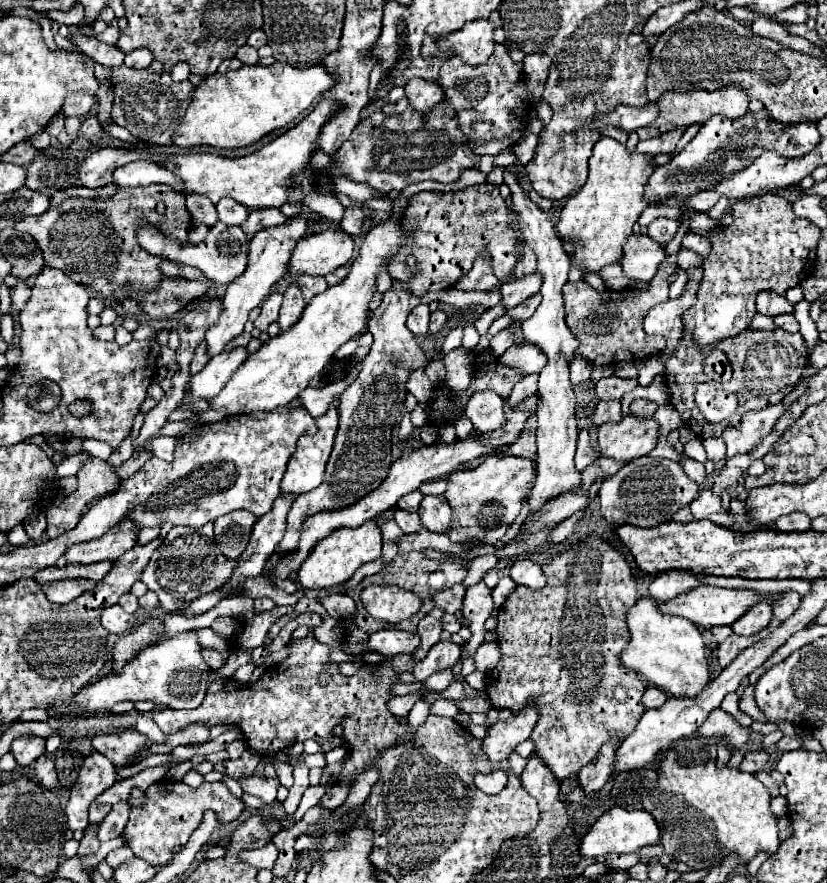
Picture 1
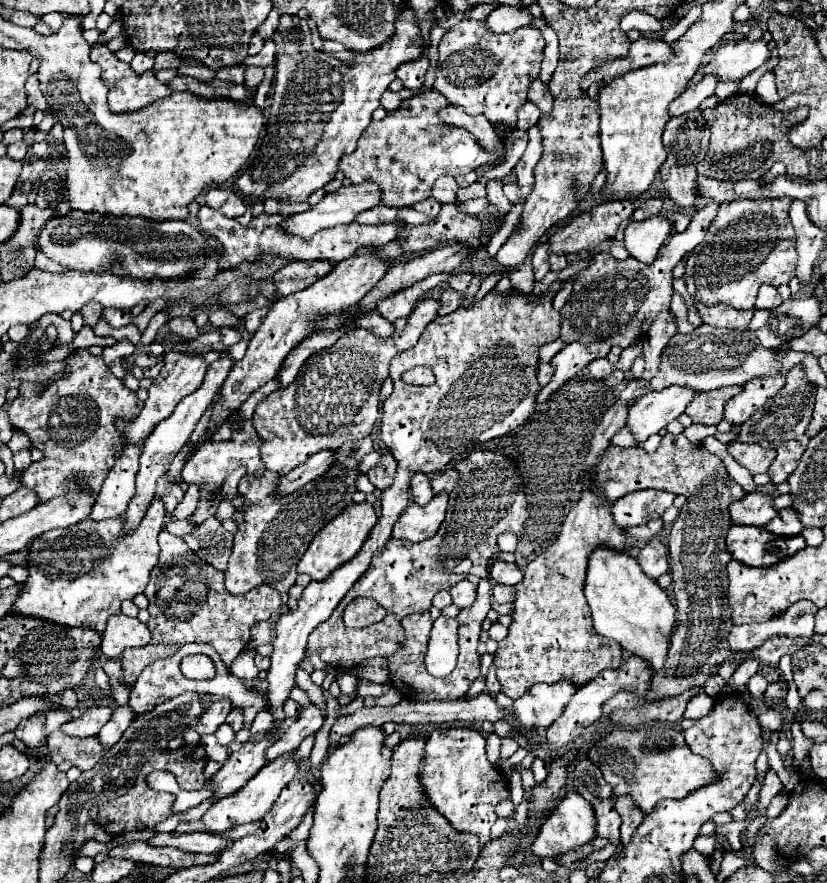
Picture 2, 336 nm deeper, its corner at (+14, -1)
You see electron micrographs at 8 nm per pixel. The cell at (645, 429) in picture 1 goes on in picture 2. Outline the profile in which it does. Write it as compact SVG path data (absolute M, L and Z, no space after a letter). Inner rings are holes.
M669 386L661 392L647 392L635 404L631 404L627 412L627 428L631 430L637 446L683 414L693 394L695 390L685 386Z

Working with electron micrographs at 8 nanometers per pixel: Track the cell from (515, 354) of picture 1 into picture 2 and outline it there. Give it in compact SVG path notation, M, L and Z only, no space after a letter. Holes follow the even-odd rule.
M713 202L695 212L687 230L681 234L675 232L669 242L661 246L661 254L657 254L657 260L649 266L637 262L631 256L625 260L615 260L609 252L595 254L589 266L575 276L573 292L561 308L561 336L555 342L541 346L539 360L551 362L551 358L571 342L581 342L585 346L593 342L609 342L611 346L619 348L641 342L655 318L671 304L671 270L705 238L705 232L717 214L717 208L719 204Z

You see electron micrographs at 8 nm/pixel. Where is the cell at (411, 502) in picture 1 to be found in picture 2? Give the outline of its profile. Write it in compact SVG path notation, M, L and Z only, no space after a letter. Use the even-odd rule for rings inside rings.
M383 454L379 464L373 470L369 470L367 476L375 484L375 488L379 488L383 492L395 480L395 470L397 470L397 460L391 454Z

